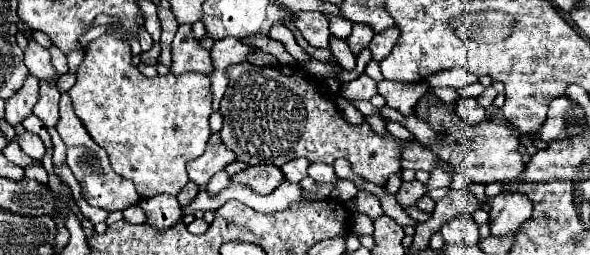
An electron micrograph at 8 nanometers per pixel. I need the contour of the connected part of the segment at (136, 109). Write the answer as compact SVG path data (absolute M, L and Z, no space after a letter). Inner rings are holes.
M102 35L98 37L96 41L92 41L88 47L86 47L86 55L84 55L84 61L80 63L78 71L76 71L76 85L68 91L68 95L72 97L72 105L74 105L74 111L78 115L78 119L82 121L84 129L88 131L88 135L102 147L106 149L108 153L108 159L110 159L110 165L112 169L120 175L120 177L126 177L134 183L138 195L142 199L146 197L154 197L154 195L160 195L160 193L168 193L168 195L178 195L180 189L190 181L188 179L188 173L186 173L186 163L190 159L196 159L204 153L204 147L208 143L208 137L210 137L210 127L208 127L208 117L212 115L212 89L210 89L210 79L206 75L200 75L200 73L184 73L180 77L176 75L164 75L164 77L154 77L154 79L148 79L144 77L136 65L130 63L130 45L126 39L122 37L116 37L116 35Z

